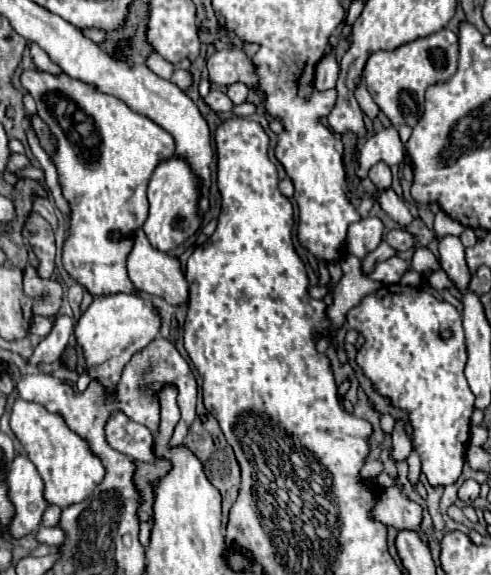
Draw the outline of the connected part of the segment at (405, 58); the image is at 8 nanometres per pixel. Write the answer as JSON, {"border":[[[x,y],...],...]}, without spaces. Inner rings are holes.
{"border":[[[442,29],[428,37],[410,41],[392,51],[372,53],[364,67],[366,87],[380,107],[380,111],[392,121],[392,125],[414,127],[424,111],[424,91],[428,85],[446,81],[454,75],[458,65],[458,37],[450,29]]]}

